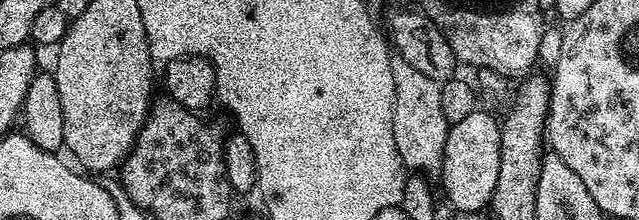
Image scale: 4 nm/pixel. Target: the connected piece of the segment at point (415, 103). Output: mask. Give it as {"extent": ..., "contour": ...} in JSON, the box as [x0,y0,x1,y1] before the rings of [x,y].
{"extent":[391,57,450,176],"contour":[[[391,57],[394,103],[392,104],[392,140],[396,140],[396,152],[407,171],[423,176],[437,175],[442,169],[444,144],[448,140],[450,123],[444,120],[440,105],[441,85],[432,76],[416,72],[408,60]]]}

